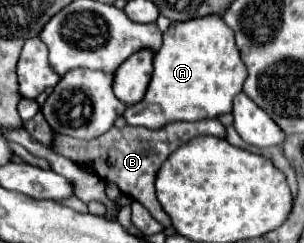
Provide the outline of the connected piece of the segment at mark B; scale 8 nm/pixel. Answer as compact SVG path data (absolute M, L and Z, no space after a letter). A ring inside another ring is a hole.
M204 119L202 123L172 123L170 127L164 127L162 131L150 131L146 127L126 125L122 129L110 127L106 131L106 135L100 135L98 139L92 139L92 141L82 141L82 139L66 137L62 133L54 133L52 147L54 147L54 153L96 173L104 183L114 183L122 193L126 193L134 201L142 203L158 223L162 223L164 227L170 227L170 219L162 211L162 205L156 199L154 179L156 179L156 173L162 167L162 163L178 147L186 145L196 135L212 135L218 139L226 139L226 127L218 119Z

